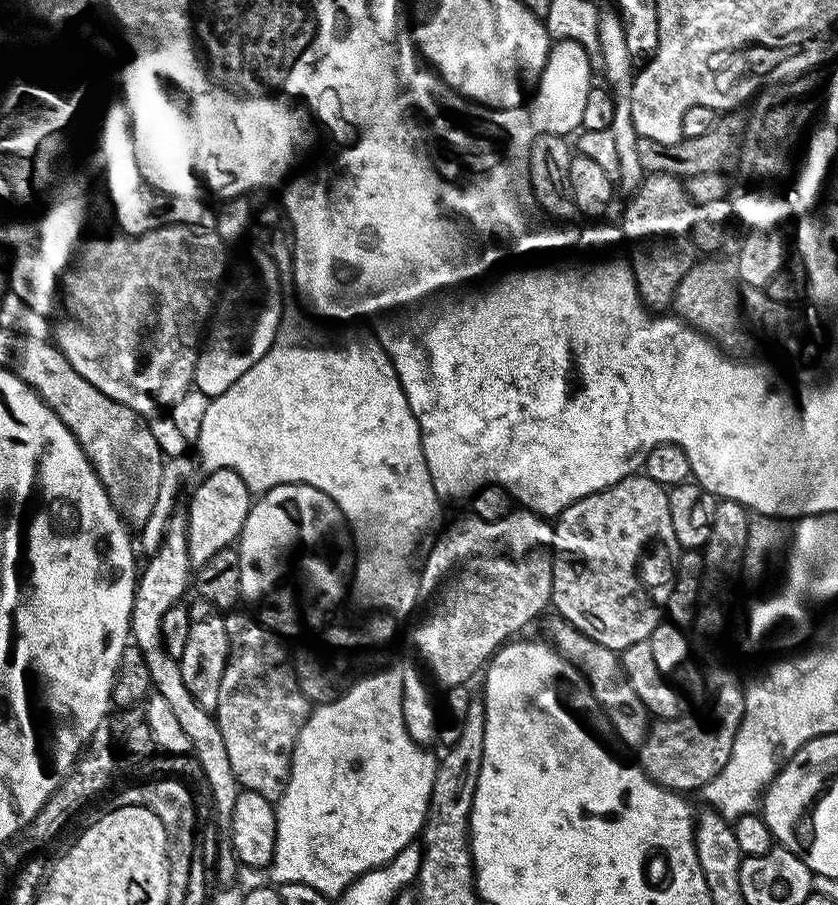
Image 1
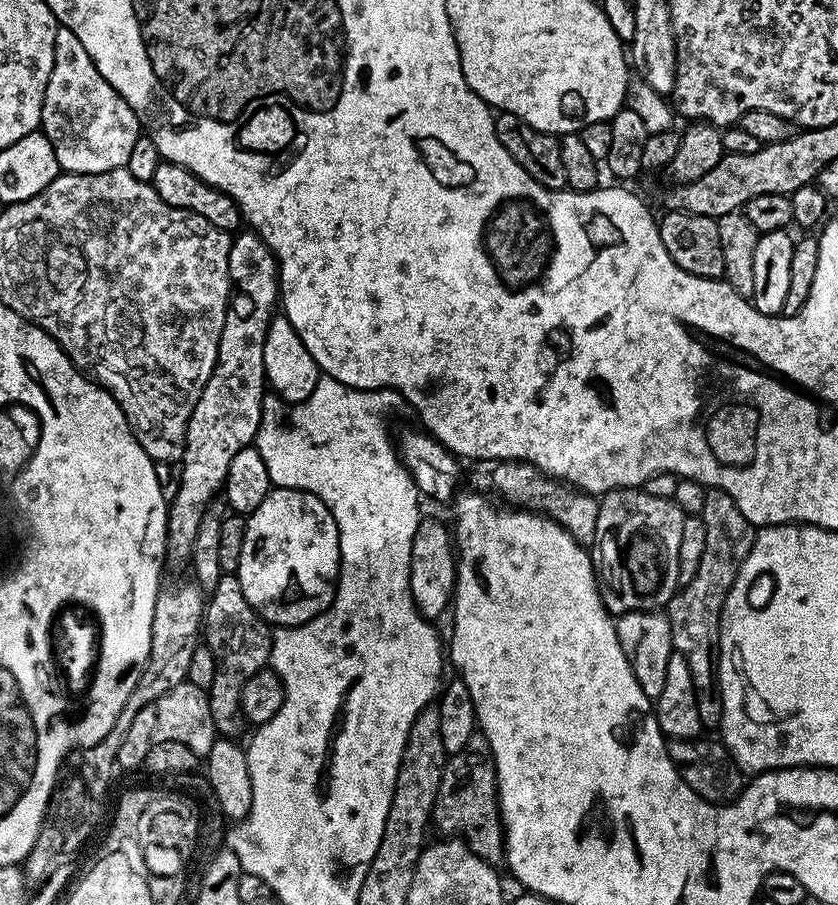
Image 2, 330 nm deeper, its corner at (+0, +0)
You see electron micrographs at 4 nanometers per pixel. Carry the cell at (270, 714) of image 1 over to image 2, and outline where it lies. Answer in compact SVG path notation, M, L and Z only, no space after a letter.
M225 574L207 597L204 609L202 636L206 647L214 654L216 669L214 682L206 690L210 702L210 714L214 714L214 726L224 738L239 737L240 727L245 727L244 715L240 712L242 686L254 678L272 659L273 629L246 602L242 594L242 582L235 574Z

